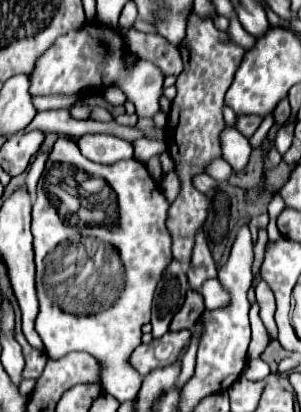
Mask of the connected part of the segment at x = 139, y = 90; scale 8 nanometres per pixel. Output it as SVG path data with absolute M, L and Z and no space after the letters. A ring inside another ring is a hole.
M84 22L84 26L60 36L54 46L40 56L36 70L30 74L32 96L80 96L84 90L100 92L110 86L118 86L136 106L138 118L154 118L162 112L160 98L164 90L164 74L148 60L138 58L134 64L128 64L126 58L128 46L116 28Z

